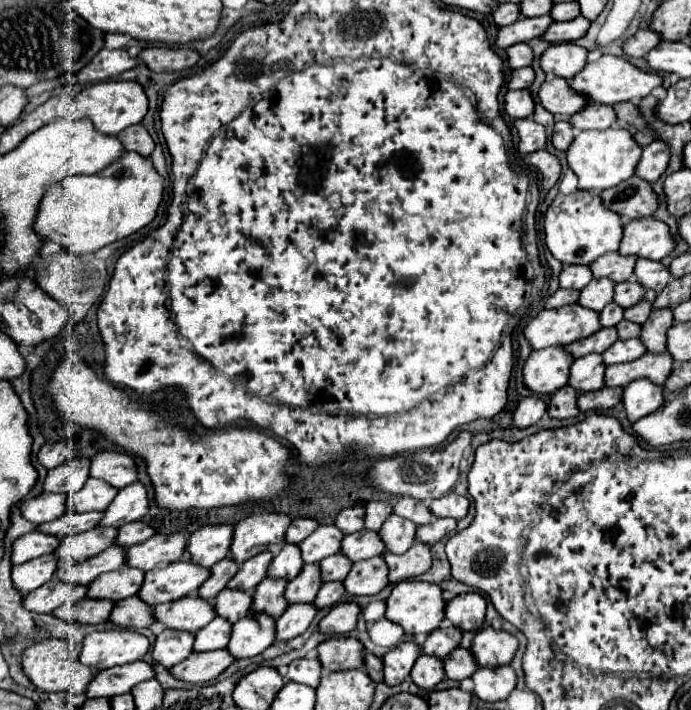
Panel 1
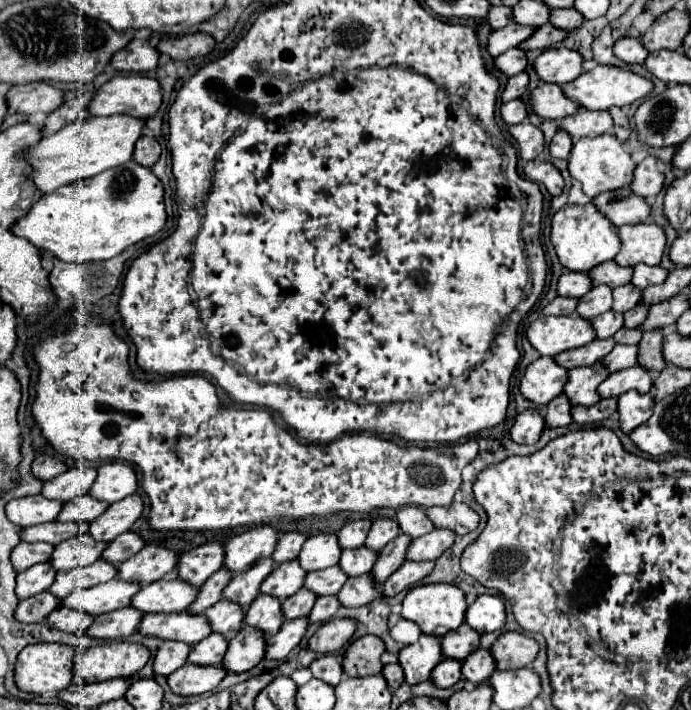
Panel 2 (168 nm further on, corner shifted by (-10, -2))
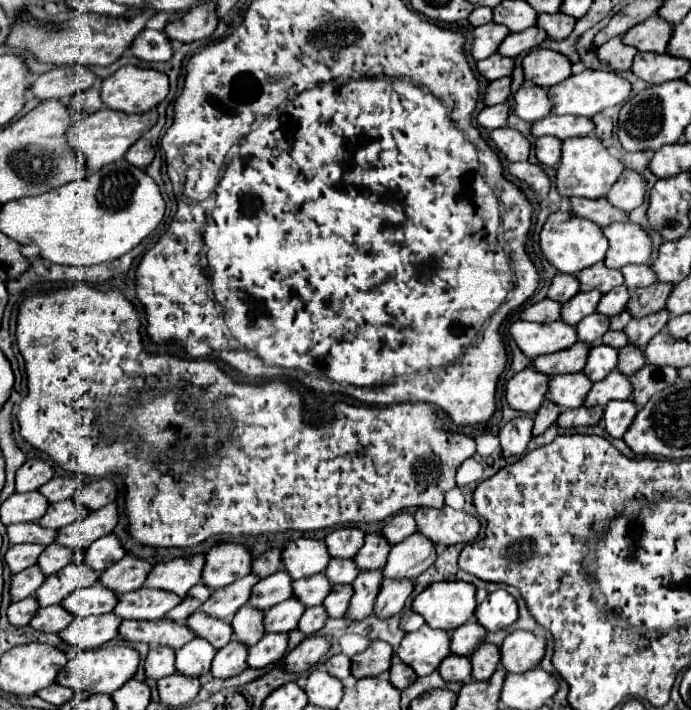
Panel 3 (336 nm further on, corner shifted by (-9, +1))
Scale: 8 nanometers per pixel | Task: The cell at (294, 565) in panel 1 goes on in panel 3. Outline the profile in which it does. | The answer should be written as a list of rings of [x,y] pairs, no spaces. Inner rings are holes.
[[[278,570],[276,574],[268,576],[266,580],[256,582],[248,604],[258,610],[268,610],[288,598],[292,598],[292,580],[290,576],[286,576],[286,572]]]

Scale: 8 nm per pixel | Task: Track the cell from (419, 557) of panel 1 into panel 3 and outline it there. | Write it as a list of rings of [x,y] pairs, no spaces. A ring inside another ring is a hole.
[[[382,580],[380,594],[374,604],[374,614],[382,620],[388,620],[402,612],[406,598],[412,594],[414,582],[412,580]]]

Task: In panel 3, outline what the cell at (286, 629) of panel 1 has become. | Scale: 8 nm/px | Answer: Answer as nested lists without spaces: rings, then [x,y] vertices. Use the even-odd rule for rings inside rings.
[[[264,634],[254,648],[248,650],[246,664],[248,668],[264,668],[268,664],[274,664],[284,658],[288,646],[288,636],[282,634]]]

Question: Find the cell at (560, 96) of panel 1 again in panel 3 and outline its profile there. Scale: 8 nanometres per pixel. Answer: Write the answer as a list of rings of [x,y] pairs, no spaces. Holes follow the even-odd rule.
[[[526,84],[514,94],[514,114],[526,122],[534,122],[538,118],[546,118],[550,114],[550,100],[544,88],[536,84]]]

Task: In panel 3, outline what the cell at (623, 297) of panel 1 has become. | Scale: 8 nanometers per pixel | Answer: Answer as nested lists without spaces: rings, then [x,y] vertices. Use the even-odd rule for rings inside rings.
[[[618,286],[618,288],[606,292],[606,294],[600,298],[598,312],[604,314],[604,316],[616,316],[618,312],[624,312],[628,300],[630,300],[628,288],[626,288],[626,286]]]

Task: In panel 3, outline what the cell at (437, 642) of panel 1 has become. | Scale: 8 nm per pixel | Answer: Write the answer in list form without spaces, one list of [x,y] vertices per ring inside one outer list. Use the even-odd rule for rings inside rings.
[[[478,622],[462,624],[462,628],[456,628],[452,634],[454,654],[470,656],[484,642],[484,636],[486,636],[486,630]]]

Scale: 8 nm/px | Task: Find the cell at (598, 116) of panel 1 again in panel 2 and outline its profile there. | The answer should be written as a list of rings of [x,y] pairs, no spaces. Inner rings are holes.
[[[581,109],[579,113],[565,117],[561,123],[561,129],[565,129],[573,139],[597,137],[597,135],[613,131],[613,117],[609,111]]]

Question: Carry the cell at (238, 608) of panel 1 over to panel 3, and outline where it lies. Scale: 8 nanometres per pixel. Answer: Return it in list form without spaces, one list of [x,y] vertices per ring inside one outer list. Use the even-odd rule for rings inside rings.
[[[202,610],[194,612],[188,620],[186,626],[198,636],[208,640],[216,650],[224,648],[230,640],[232,640],[232,632],[230,632],[230,624],[224,620],[214,620],[210,616],[206,616]]]

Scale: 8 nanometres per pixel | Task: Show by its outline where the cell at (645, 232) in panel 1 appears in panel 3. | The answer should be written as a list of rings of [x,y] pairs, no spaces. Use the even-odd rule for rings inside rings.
[[[614,222],[604,228],[610,242],[606,252],[606,268],[622,268],[626,264],[644,264],[652,254],[652,242],[648,234],[632,222]]]

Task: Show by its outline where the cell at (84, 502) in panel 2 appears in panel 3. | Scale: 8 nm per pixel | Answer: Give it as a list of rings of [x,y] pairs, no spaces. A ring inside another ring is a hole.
[[[70,498],[70,500],[64,500],[64,502],[50,504],[48,510],[46,510],[46,514],[38,520],[38,524],[44,526],[44,528],[56,528],[58,530],[58,528],[64,528],[64,526],[76,522],[80,516],[86,516],[86,514],[88,514],[88,510],[84,512]]]

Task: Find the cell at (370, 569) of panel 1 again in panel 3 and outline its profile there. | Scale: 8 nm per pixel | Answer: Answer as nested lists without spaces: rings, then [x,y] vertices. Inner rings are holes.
[[[334,584],[330,594],[326,596],[326,600],[322,602],[322,606],[328,612],[328,616],[330,618],[342,618],[346,614],[346,608],[348,608],[348,602],[350,602],[352,594],[354,594],[354,590],[352,590],[350,584],[346,584],[346,586]]]

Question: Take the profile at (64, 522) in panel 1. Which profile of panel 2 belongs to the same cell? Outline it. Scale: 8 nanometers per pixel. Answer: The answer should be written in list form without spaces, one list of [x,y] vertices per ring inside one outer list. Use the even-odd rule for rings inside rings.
[[[51,521],[51,523],[41,523],[33,527],[25,527],[21,539],[29,543],[37,541],[47,541],[51,545],[59,545],[61,541],[67,541],[79,533],[87,531],[87,523],[61,523],[61,521]]]

